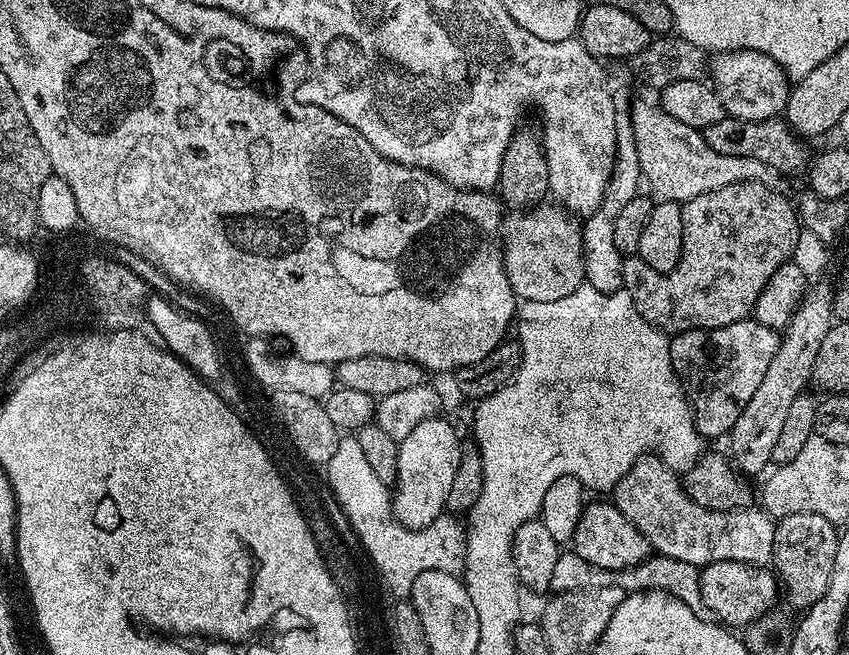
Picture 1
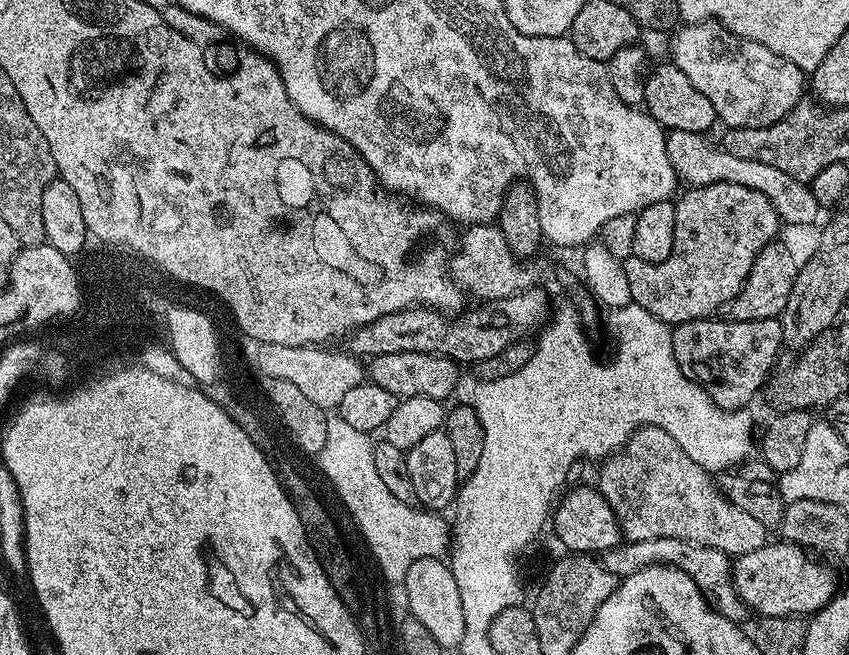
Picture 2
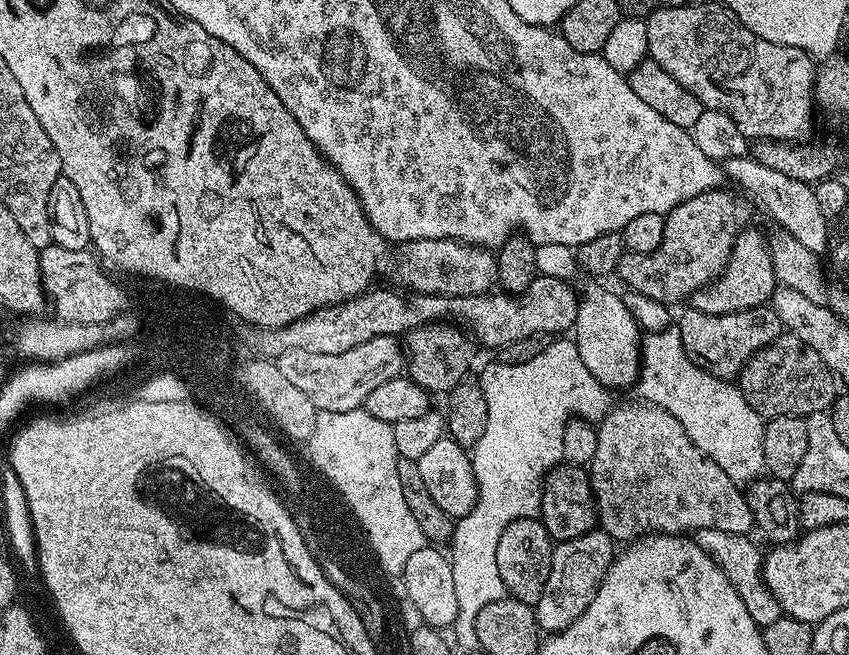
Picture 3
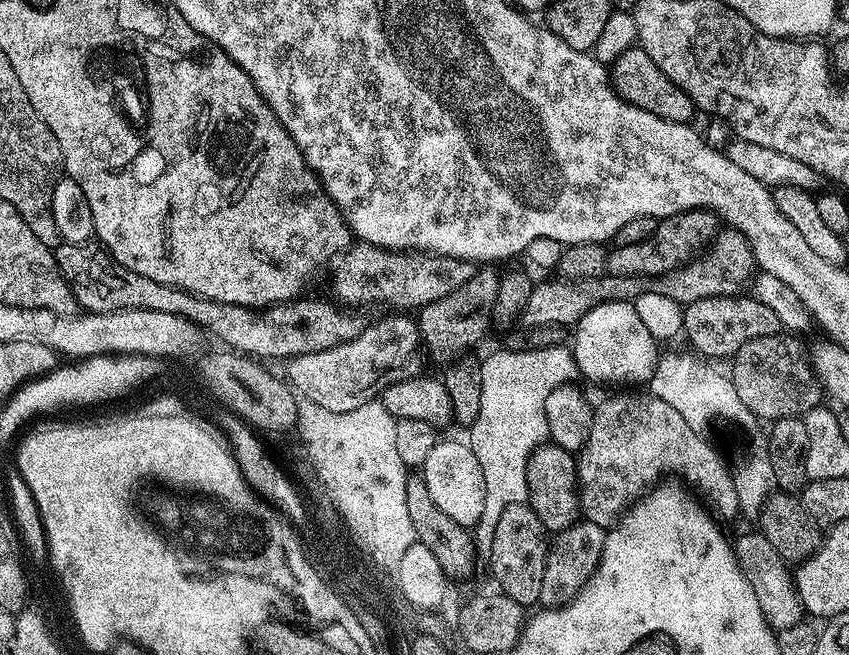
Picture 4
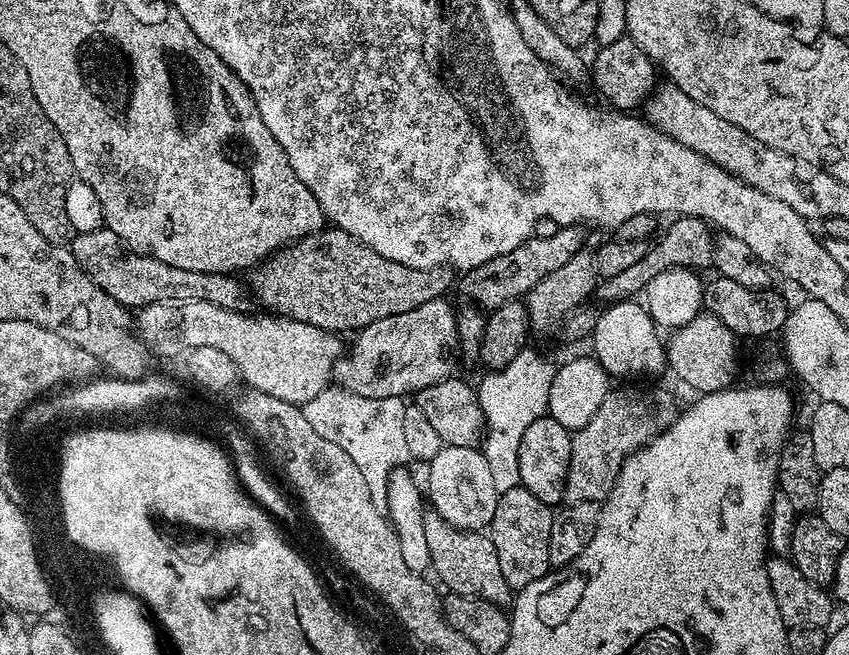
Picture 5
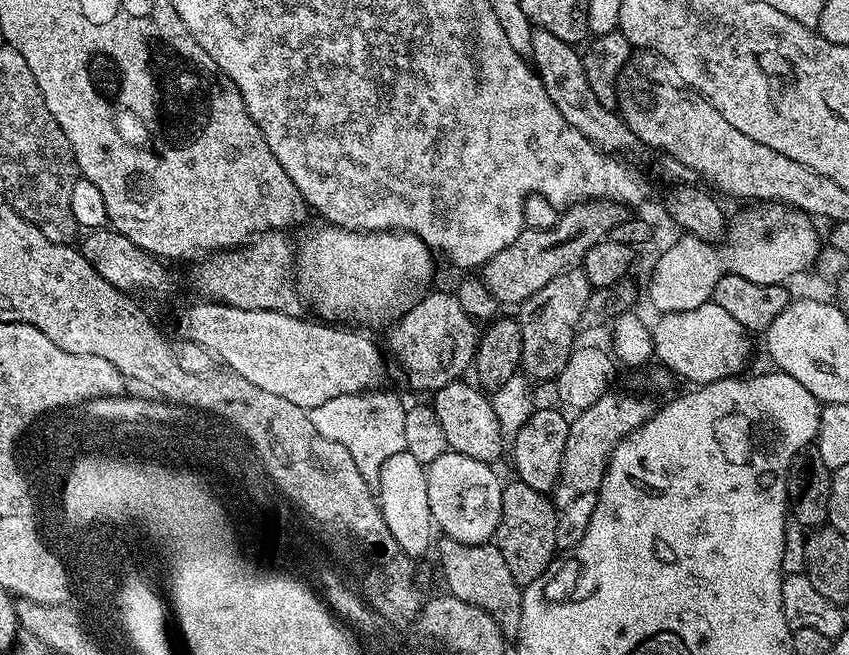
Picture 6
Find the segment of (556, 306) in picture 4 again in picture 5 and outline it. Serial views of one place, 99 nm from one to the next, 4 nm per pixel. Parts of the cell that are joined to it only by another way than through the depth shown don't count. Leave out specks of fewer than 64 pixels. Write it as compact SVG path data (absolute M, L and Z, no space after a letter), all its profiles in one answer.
M677 216L671 222L673 224L668 228L668 236L662 237L663 235L661 235L649 247L648 252L642 254L642 258L638 258L638 262L634 262L634 266L629 266L627 270L614 274L614 278L603 278L598 288L598 296L605 300L605 305L631 301L633 298L639 297L645 291L647 284L663 271L671 268L701 270L700 268L709 267L712 264L714 232L711 232L713 229L709 223L697 216Z

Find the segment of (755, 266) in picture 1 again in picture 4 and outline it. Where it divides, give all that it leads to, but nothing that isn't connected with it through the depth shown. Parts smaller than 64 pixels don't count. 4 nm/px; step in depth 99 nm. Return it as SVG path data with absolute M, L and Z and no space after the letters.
M703 210L679 212L673 216L663 217L657 223L656 233L649 240L634 242L634 246L615 246L609 251L607 275L657 276L672 272L699 253L717 230L717 217Z

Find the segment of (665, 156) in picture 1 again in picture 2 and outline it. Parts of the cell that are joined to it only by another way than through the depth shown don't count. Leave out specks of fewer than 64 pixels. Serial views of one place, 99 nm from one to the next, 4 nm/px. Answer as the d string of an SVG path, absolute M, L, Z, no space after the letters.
M669 131L667 138L666 150L670 154L670 162L674 166L677 177L683 183L685 180L685 185L703 186L730 182L734 186L750 186L750 190L758 190L766 194L766 198L770 198L774 210L780 215L784 224L810 224L817 219L816 215L821 215L821 206L814 198L811 187L802 183L798 178L790 178L790 174L777 170L775 166L765 166L763 162L750 162L746 158L738 158L722 146L711 148L704 141L707 139L699 132Z

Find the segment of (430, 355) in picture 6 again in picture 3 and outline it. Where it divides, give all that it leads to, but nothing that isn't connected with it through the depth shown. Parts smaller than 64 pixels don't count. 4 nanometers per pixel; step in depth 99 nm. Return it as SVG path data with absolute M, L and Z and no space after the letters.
M379 336L343 354L310 354L306 350L286 350L275 357L275 361L282 375L297 390L302 390L302 394L306 394L306 398L310 398L319 411L345 412L363 408L366 398L377 386L401 375L406 368L406 352L397 337Z

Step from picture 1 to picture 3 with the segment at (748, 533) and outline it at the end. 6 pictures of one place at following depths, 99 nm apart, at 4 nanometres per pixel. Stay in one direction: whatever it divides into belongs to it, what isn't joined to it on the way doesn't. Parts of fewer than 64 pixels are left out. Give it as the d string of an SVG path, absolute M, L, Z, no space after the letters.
M647 402L635 403L620 404L617 408L615 405L615 407L604 415L604 419L599 421L596 428L597 445L590 465L590 479L592 481L592 496L596 499L598 527L606 534L610 534L613 541L616 542L620 542L620 540L631 542L649 534L695 534L702 528L722 530L735 536L743 536L751 533L754 528L754 521L752 511L748 505L748 497L742 491L741 485L737 484L732 475L730 475L727 468L718 466L718 462L706 458L706 454L702 454L702 450L698 450L698 446L694 446L694 442L690 442L686 430L682 430L682 422L678 422L678 418L674 418L674 414L662 410L662 406L658 406L657 404L649 404Z

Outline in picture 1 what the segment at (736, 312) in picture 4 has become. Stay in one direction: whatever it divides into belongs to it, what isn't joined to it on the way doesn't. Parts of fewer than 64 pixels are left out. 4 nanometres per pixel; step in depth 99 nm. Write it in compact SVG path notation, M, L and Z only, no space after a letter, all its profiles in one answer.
M755 318L739 320L730 326L718 326L706 330L686 330L677 332L669 339L670 362L674 366L689 404L692 406L692 418L696 421L696 429L705 438L711 436L727 437L732 431L738 416L746 409L747 403L758 391L758 386L765 377L770 362L778 354L781 344L781 333L770 326L762 326Z

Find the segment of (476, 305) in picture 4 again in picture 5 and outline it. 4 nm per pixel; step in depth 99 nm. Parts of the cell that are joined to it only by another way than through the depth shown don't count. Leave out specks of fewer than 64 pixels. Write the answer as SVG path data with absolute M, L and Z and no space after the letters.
M560 226L553 237L533 235L514 246L510 254L498 254L498 258L490 258L490 262L482 262L482 266L471 268L458 280L463 299L485 310L491 310L511 300L527 297L529 290L538 286L538 282L542 282L546 274L558 270L558 266L562 266L569 258L574 258L574 254L578 254L585 247L584 232L585 229L580 226Z

